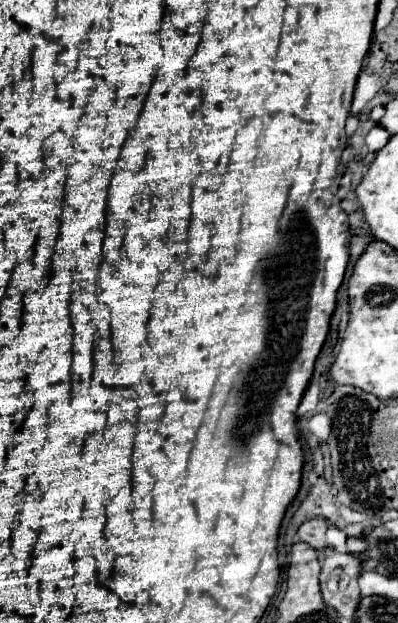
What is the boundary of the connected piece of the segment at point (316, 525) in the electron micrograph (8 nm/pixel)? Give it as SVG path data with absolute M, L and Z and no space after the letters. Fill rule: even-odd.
M313 518L313 520L305 522L305 524L301 524L301 528L297 532L297 538L321 552L321 550L327 548L325 532L327 532L327 520L325 518Z

